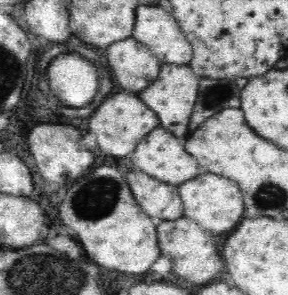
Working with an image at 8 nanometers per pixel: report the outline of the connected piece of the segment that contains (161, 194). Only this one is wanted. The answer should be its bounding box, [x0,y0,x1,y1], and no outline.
[124,168,184,223]

